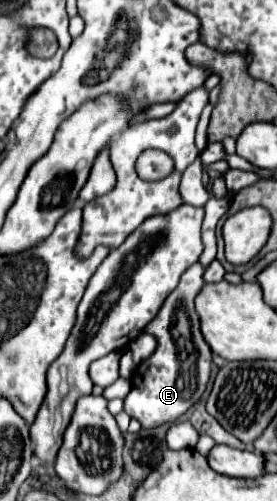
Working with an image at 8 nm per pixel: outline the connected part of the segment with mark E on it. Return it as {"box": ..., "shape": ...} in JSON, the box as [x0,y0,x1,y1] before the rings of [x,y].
{"box":[124,263,212,429],"shape":[[[194,263],[180,277],[178,287],[166,297],[162,309],[146,327],[158,339],[158,347],[150,359],[138,365],[132,375],[132,389],[124,399],[124,411],[138,419],[144,429],[154,429],[164,423],[176,423],[206,391],[212,365],[212,349],[206,345],[200,331],[200,317],[194,309],[194,297],[200,293],[202,265]]]}

